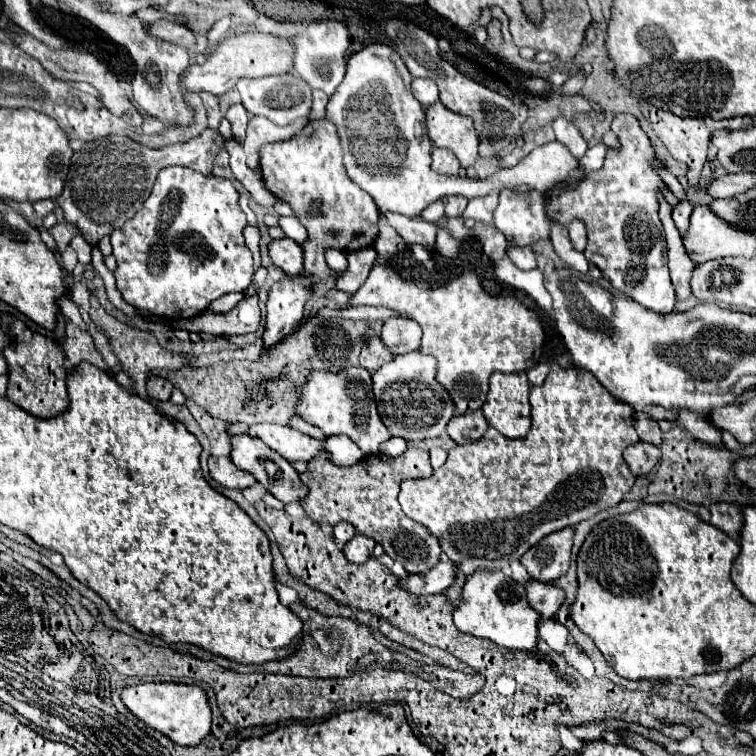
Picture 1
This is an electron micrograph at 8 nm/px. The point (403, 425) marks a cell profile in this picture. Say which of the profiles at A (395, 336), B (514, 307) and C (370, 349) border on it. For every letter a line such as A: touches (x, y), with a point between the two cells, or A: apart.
A: touches (406, 352)
B: touches (436, 378)
C: touches (383, 364)

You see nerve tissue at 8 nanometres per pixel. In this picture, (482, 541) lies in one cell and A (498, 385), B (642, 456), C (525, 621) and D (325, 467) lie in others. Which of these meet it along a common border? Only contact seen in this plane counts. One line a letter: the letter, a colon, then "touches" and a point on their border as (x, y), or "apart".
A: touches (530, 421)
B: touches (626, 463)
C: touches (490, 570)
D: touches (411, 518)

